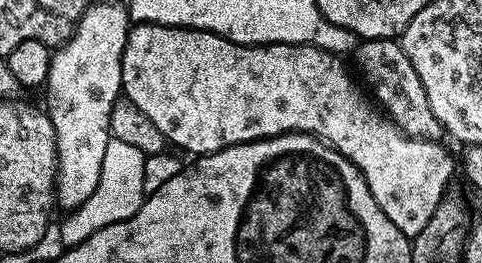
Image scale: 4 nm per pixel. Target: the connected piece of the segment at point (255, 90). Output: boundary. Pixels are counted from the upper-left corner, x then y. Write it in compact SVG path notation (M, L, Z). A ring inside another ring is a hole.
M138 22L127 36L127 48L121 61L121 88L124 97L163 132L166 143L173 145L174 142L192 156L214 154L240 142L254 142L280 134L312 134L351 160L367 180L367 188L371 188L371 196L375 196L375 204L383 208L387 220L391 220L406 238L417 238L419 232L427 228L427 220L435 216L435 208L439 208L446 190L450 189L455 158L441 147L440 141L428 142L426 138L404 134L370 101L358 79L353 79L341 62L344 61L338 55L320 50L318 46L288 46L282 42L244 46L210 30Z

